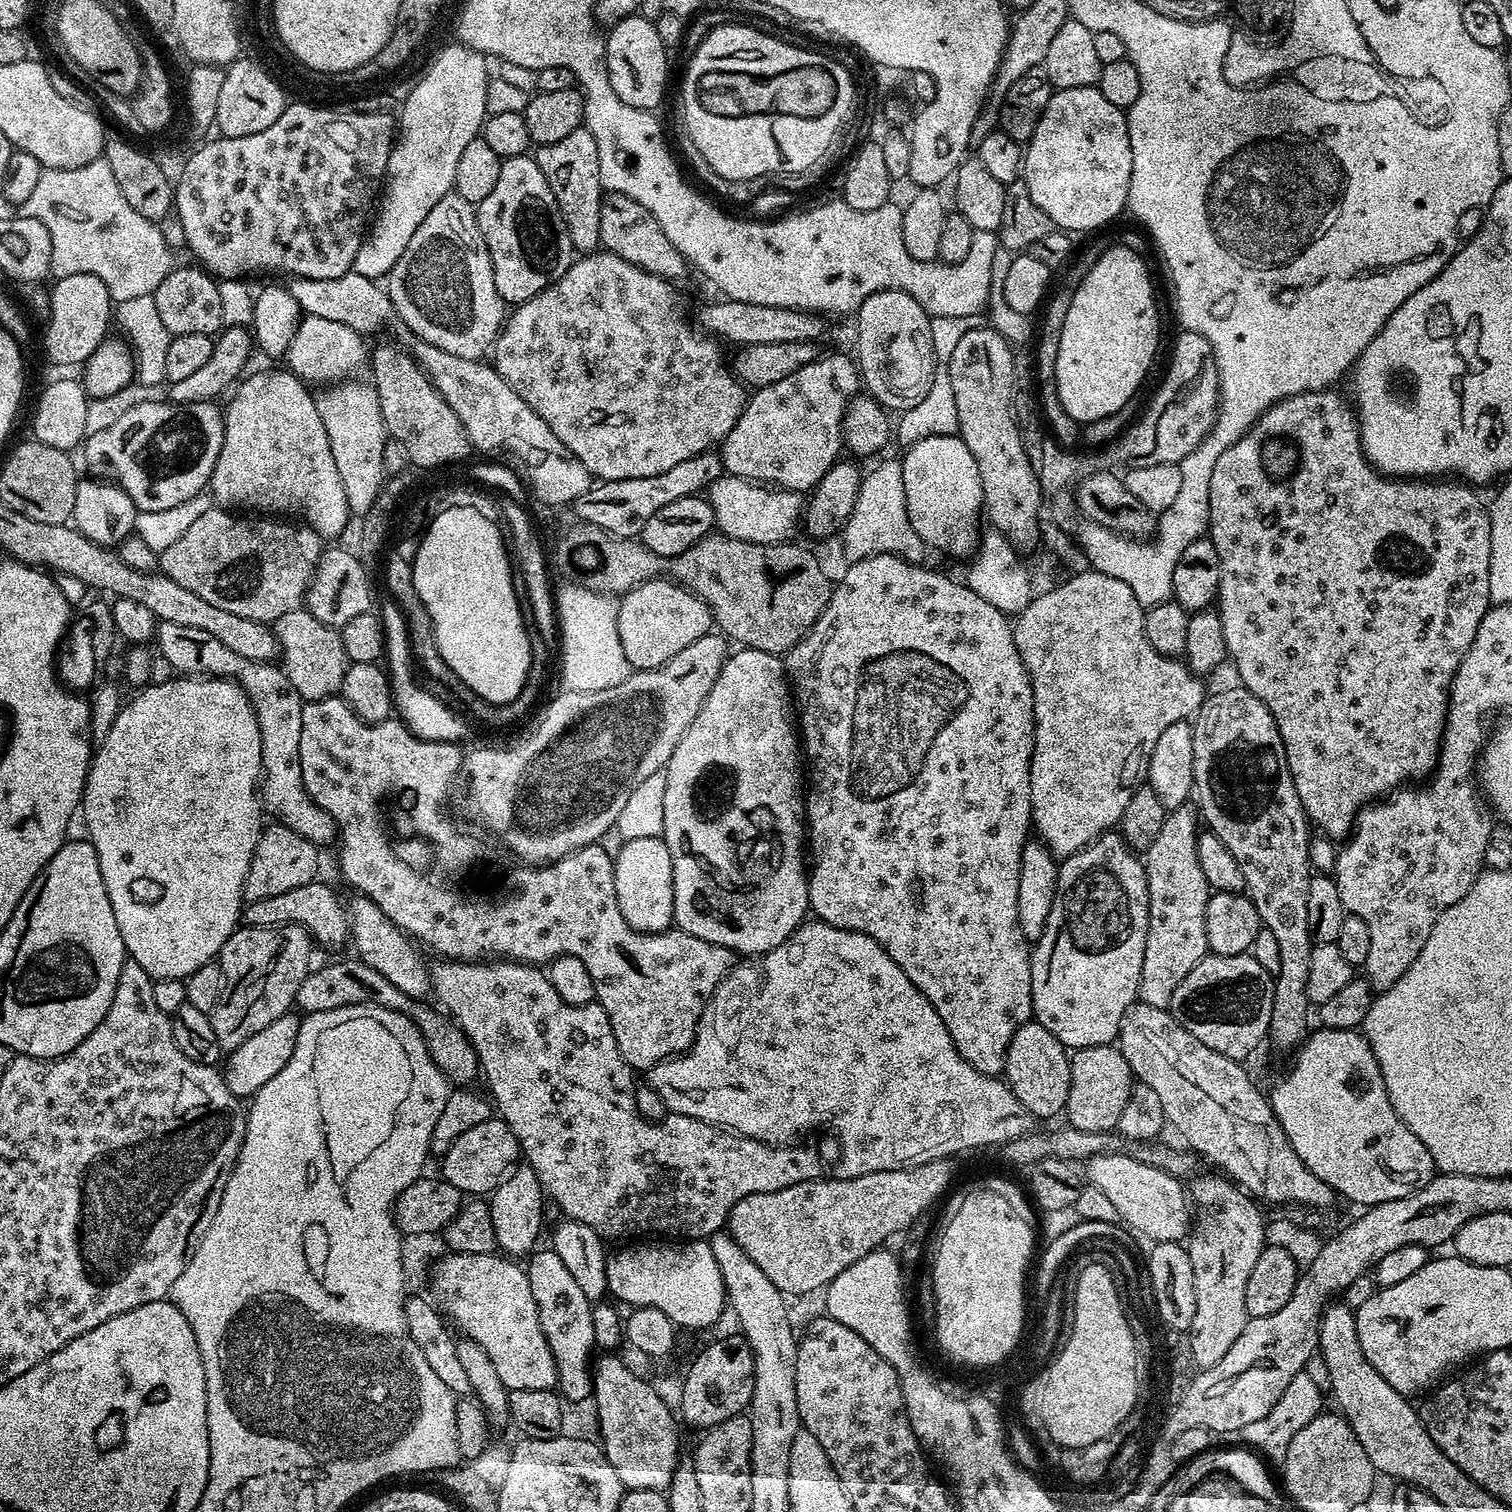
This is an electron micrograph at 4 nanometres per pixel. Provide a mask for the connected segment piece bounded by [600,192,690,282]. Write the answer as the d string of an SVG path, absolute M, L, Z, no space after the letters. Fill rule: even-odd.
M608 192L605 195L600 211L600 243L607 251L618 254L618 258L626 258L631 264L665 280L680 282L690 272L688 261L676 249L674 242L666 238L662 226L658 226L658 218L654 218L646 206L634 202L634 198L626 198L626 194Z

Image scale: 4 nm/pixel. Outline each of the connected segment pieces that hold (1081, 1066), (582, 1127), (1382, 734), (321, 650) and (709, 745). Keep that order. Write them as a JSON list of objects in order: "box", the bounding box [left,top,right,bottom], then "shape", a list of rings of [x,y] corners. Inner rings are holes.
[{"box":[1066,1044,1134,1132],"shape":[[[1112,1044],[1075,1049],[1070,1056],[1070,1094],[1066,1109],[1067,1123],[1087,1132],[1111,1132],[1126,1110],[1134,1077],[1119,1047]]]},{"box":[430,958,821,1241],"shape":[[[440,958],[430,968],[432,978],[431,991],[445,1004],[447,1015],[459,1024],[468,1041],[472,1044],[476,1056],[480,1060],[480,1071],[483,1079],[488,1079],[487,1091],[494,1101],[495,1111],[499,1119],[506,1121],[512,1128],[514,1138],[520,1143],[520,1150],[527,1167],[534,1170],[540,1187],[544,1189],[547,1199],[552,1200],[564,1211],[569,1220],[577,1220],[590,1230],[594,1230],[605,1241],[628,1238],[644,1238],[647,1232],[665,1232],[668,1236],[684,1236],[688,1240],[703,1240],[712,1233],[721,1231],[726,1224],[726,1214],[742,1198],[750,1194],[766,1194],[774,1190],[782,1190],[786,1186],[794,1186],[798,1182],[821,1179],[820,1156],[812,1148],[792,1148],[796,1146],[777,1146],[766,1144],[763,1140],[755,1140],[752,1136],[742,1136],[727,1131],[717,1125],[707,1124],[698,1118],[689,1116],[665,1115],[663,1120],[648,1120],[636,1105],[637,1081],[632,1080],[634,1070],[622,1058],[618,1050],[618,1042],[614,1042],[614,1030],[610,1030],[610,1018],[606,1018],[606,1010],[595,1002],[574,1006],[567,1004],[558,996],[558,990],[548,980],[547,971],[537,965],[496,958],[491,962],[469,962],[466,960],[450,960]]]},{"box":[1207,390,1492,838],"shape":[[[1336,390],[1303,392],[1297,396],[1287,396],[1286,399],[1279,400],[1256,419],[1256,425],[1245,436],[1238,438],[1238,442],[1234,442],[1234,446],[1230,446],[1221,454],[1218,462],[1214,462],[1214,470],[1210,474],[1210,486],[1208,487],[1210,502],[1208,503],[1207,535],[1218,550],[1218,562],[1220,563],[1218,611],[1222,618],[1222,634],[1226,638],[1228,655],[1231,663],[1236,663],[1236,672],[1240,675],[1239,683],[1247,692],[1254,694],[1254,698],[1263,702],[1270,710],[1270,714],[1274,714],[1274,722],[1278,726],[1278,734],[1282,738],[1286,750],[1286,762],[1290,766],[1290,774],[1294,778],[1298,798],[1302,802],[1305,812],[1308,813],[1309,821],[1315,827],[1317,824],[1328,836],[1344,838],[1351,833],[1356,822],[1356,815],[1361,808],[1397,791],[1401,785],[1408,786],[1413,782],[1423,781],[1436,771],[1436,763],[1440,761],[1440,741],[1444,739],[1444,726],[1448,723],[1448,702],[1452,691],[1452,679],[1456,677],[1458,666],[1462,662],[1466,650],[1470,650],[1470,642],[1474,642],[1474,634],[1478,634],[1478,626],[1492,604],[1490,596],[1491,524],[1485,501],[1480,501],[1480,496],[1476,493],[1479,491],[1467,482],[1453,482],[1448,478],[1385,478],[1377,472],[1368,463],[1364,450],[1360,446],[1360,430],[1356,423],[1353,405],[1332,391]]]},{"box":[274,607,350,700],"shape":[[[303,607],[282,614],[274,622],[276,640],[280,644],[280,656],[284,673],[290,678],[294,690],[298,690],[301,700],[321,700],[335,696],[342,686],[342,678],[350,663],[342,638],[337,629],[326,626],[314,618]]]},{"box":[662,647,808,954],"shape":[[[741,647],[733,651],[725,660],[702,710],[698,710],[698,718],[690,722],[686,734],[682,734],[682,742],[674,746],[674,754],[670,754],[668,763],[663,769],[666,774],[666,802],[662,802],[662,818],[664,831],[662,839],[670,850],[672,863],[672,885],[674,886],[674,902],[672,918],[675,927],[686,934],[694,934],[694,938],[702,938],[702,942],[714,942],[718,946],[726,946],[731,952],[756,952],[763,954],[774,950],[790,934],[805,923],[808,907],[808,877],[806,871],[806,820],[805,805],[802,803],[802,740],[798,735],[798,720],[794,715],[794,697],[790,691],[790,681],[784,671],[783,659],[777,653],[763,652],[753,648]]]}]

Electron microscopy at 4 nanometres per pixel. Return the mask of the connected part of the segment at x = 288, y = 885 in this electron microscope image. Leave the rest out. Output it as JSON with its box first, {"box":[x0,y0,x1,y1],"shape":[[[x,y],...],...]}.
{"box":[244,822,320,902],"shape":[[[272,822],[260,833],[260,840],[252,851],[252,861],[244,876],[244,898],[251,902],[262,898],[274,898],[274,894],[286,894],[298,886],[306,886],[317,879],[320,856],[317,845],[311,844],[302,834],[294,834],[284,824]]]}

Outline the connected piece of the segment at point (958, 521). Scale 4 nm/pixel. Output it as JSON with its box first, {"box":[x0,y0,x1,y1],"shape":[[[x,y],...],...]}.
{"box":[900,434,984,557],"shape":[[[953,434],[950,436],[927,436],[922,438],[917,444],[907,445],[905,456],[902,456],[900,460],[900,469],[902,470],[903,480],[903,493],[906,494],[906,506],[907,514],[910,515],[910,524],[914,528],[915,532],[922,537],[927,547],[932,547],[942,550],[952,556],[965,556],[969,557],[973,555],[976,549],[979,547],[980,541],[980,529],[978,530],[978,522],[981,518],[983,511],[984,491],[982,490],[981,475],[978,471],[978,462],[974,462],[974,454],[970,454],[969,448],[966,446],[966,442],[960,440],[959,435]]]}

